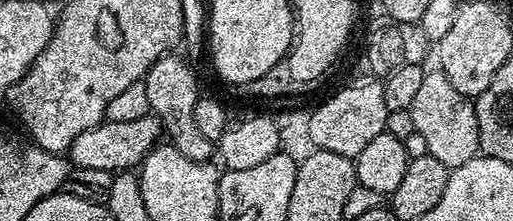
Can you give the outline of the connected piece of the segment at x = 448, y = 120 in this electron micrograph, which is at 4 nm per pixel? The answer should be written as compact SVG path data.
M441 70L426 72L424 82L420 82L420 91L416 98L412 98L412 106L408 109L414 130L423 136L424 143L432 158L444 162L448 169L464 166L473 156L479 155L478 147L478 123L476 122L476 110L474 100L471 97L460 94L452 82Z

